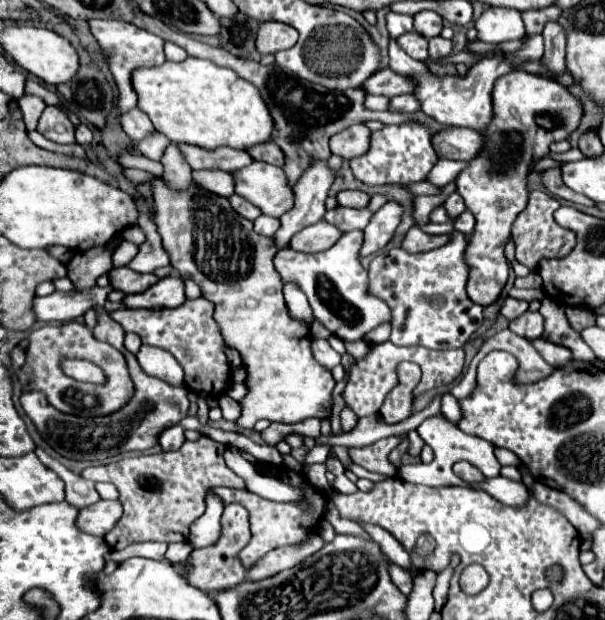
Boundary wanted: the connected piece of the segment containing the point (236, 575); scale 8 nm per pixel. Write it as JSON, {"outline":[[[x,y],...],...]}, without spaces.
{"outline":[[[226,504],[222,514],[222,532],[218,542],[212,546],[206,546],[202,550],[192,550],[192,554],[182,560],[174,562],[174,570],[192,586],[198,586],[202,592],[212,594],[226,588],[232,588],[244,580],[244,566],[240,566],[240,560],[236,560],[236,554],[248,544],[250,538],[250,524],[248,524],[248,510],[242,504]]]}

